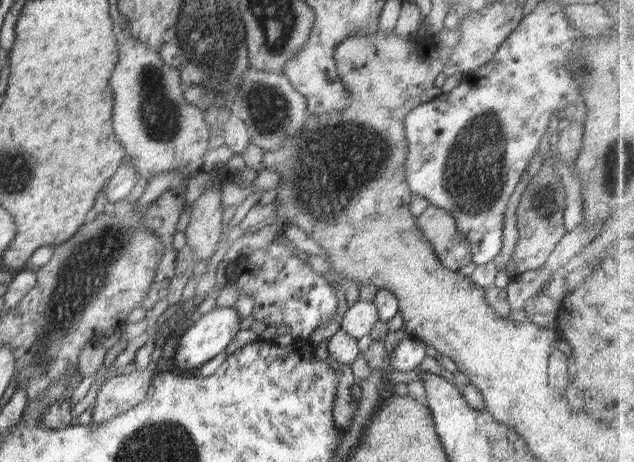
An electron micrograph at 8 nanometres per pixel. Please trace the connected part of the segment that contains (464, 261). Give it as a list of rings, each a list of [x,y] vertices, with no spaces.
[[[429,205],[424,213],[415,220],[416,227],[432,244],[434,252],[446,268],[459,271],[472,262],[470,240],[460,238],[454,216],[448,210]]]

